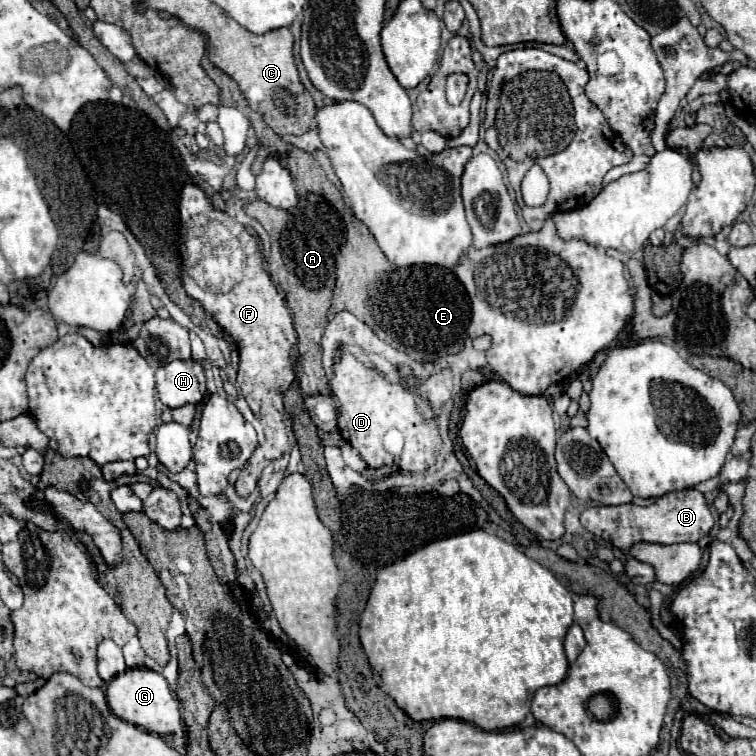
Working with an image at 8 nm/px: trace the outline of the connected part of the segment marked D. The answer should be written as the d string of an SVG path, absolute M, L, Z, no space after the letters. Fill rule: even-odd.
M341 352L331 370L333 376L329 378L329 386L339 400L339 432L343 440L361 454L361 458L367 462L367 468L379 470L399 462L401 470L425 472L435 464L437 452L441 450L441 432L437 424L425 420L423 412L419 412L415 396L425 396L433 410L439 410L443 404L447 404L453 394L453 374L449 368L425 378L423 386L417 384L413 376L403 376L399 382L389 382L377 368L365 366L351 352Z

